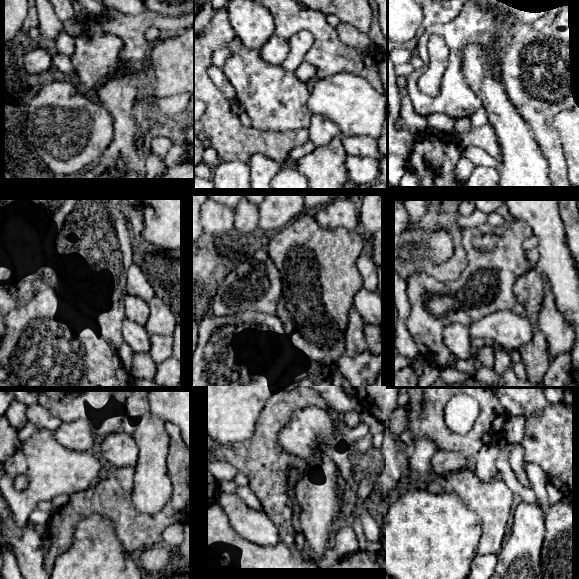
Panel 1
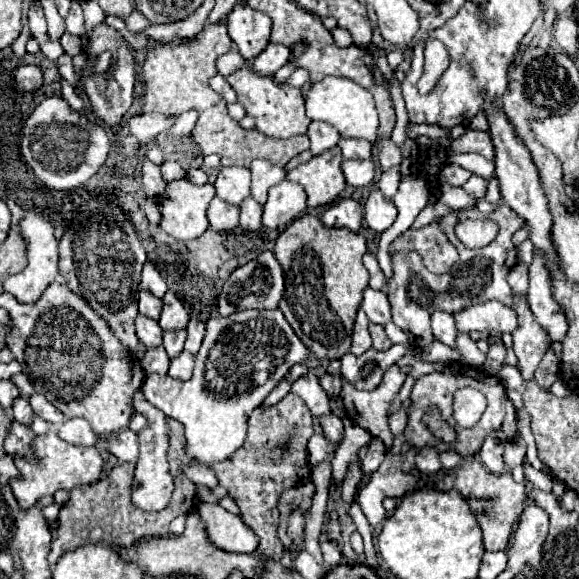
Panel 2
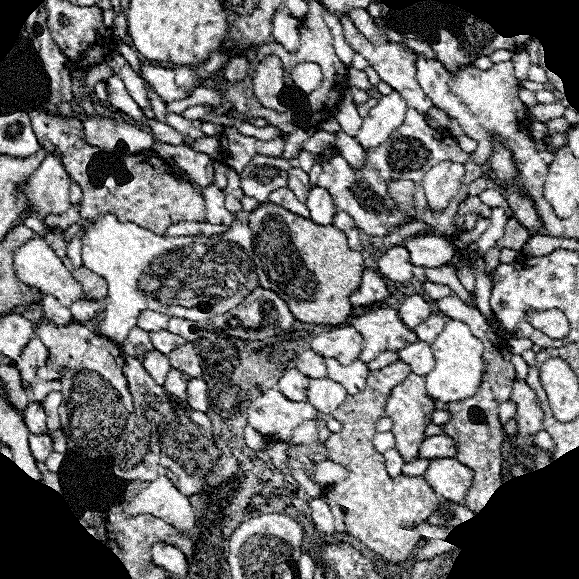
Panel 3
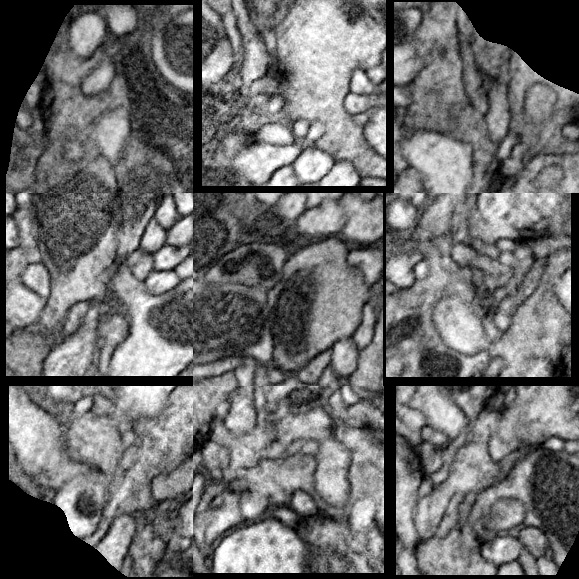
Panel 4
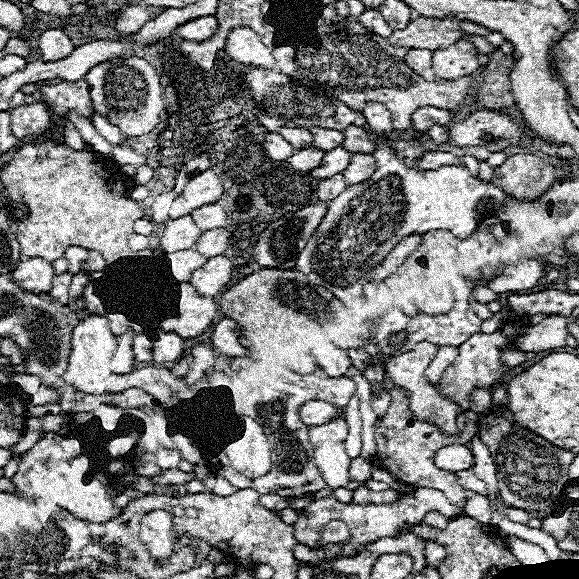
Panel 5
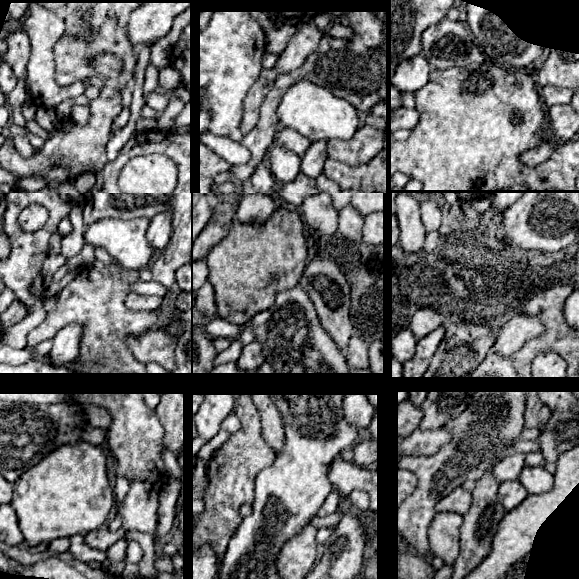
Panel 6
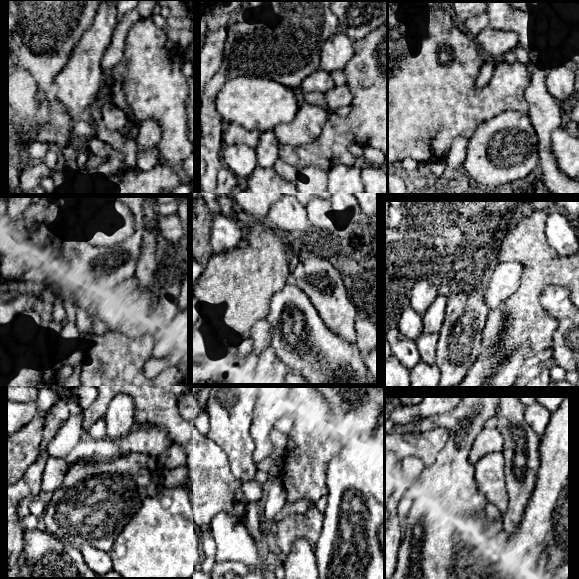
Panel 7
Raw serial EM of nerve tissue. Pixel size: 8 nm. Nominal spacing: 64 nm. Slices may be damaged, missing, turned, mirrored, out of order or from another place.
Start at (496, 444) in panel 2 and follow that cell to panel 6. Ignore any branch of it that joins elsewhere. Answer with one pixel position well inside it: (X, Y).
(66, 345)

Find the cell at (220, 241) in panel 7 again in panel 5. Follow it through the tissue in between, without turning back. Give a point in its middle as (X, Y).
(225, 337)

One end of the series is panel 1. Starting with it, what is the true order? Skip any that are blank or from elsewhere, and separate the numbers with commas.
1, 2, 3, 4, 5, 6, 7

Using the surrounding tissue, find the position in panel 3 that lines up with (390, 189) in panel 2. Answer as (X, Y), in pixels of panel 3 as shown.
(422, 272)

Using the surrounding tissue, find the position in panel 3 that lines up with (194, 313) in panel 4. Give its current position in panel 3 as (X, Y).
(185, 287)

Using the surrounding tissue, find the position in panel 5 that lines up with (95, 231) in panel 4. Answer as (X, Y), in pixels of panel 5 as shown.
(349, 87)

